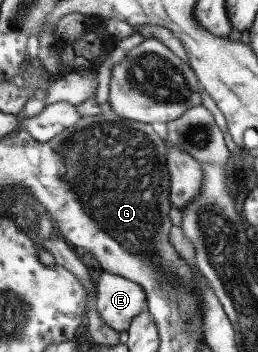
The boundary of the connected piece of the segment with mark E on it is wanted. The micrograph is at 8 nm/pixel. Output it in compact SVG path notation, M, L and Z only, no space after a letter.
M104 270L97 281L97 310L117 332L129 331L132 322L148 309L147 292L139 282Z

